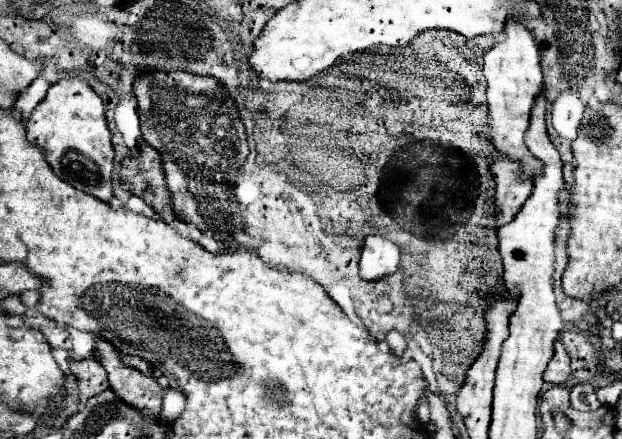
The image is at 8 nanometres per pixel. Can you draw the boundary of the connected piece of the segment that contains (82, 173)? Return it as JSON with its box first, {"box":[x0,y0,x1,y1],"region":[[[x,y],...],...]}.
{"box":[27,76,113,202],"region":[[[79,76],[61,78],[47,90],[45,100],[41,100],[29,116],[27,134],[29,140],[45,150],[45,158],[53,172],[99,200],[109,202],[111,172],[113,172],[113,146],[105,122],[105,108],[99,94]]]}

